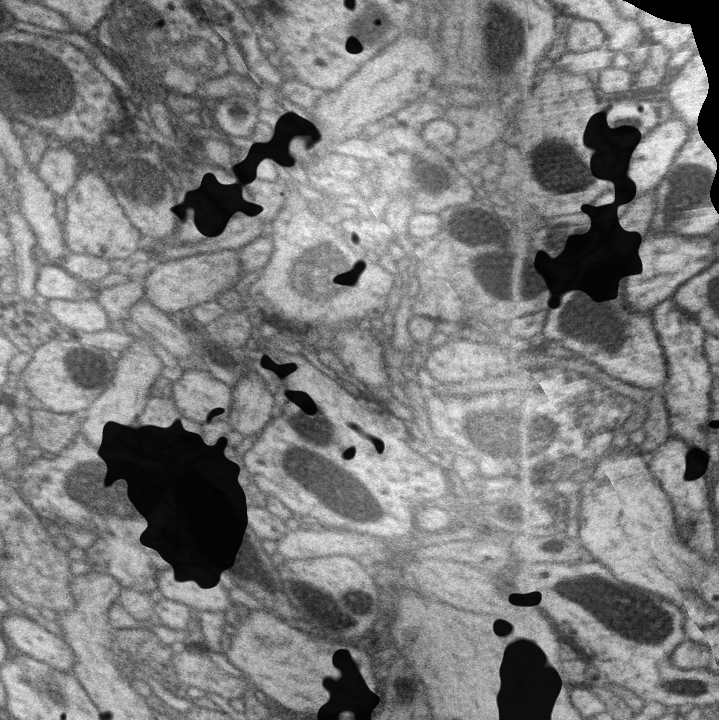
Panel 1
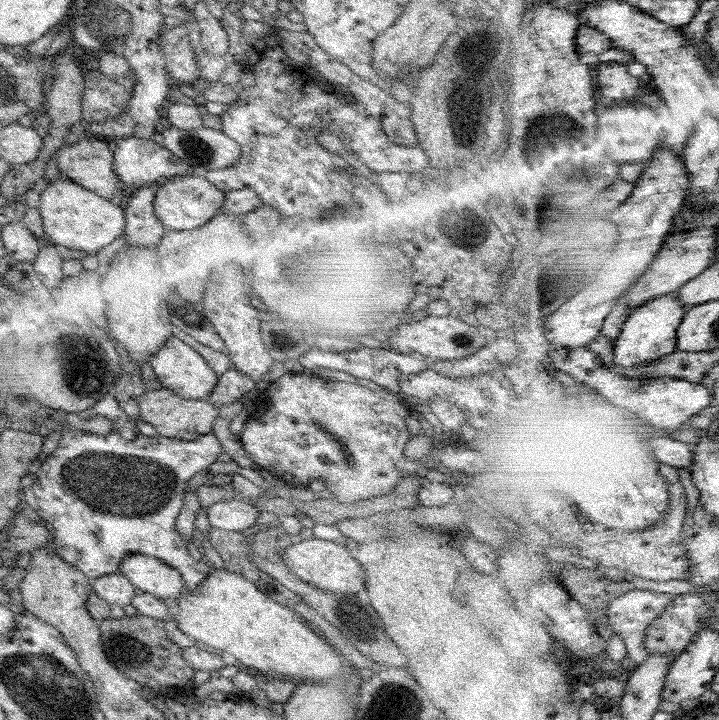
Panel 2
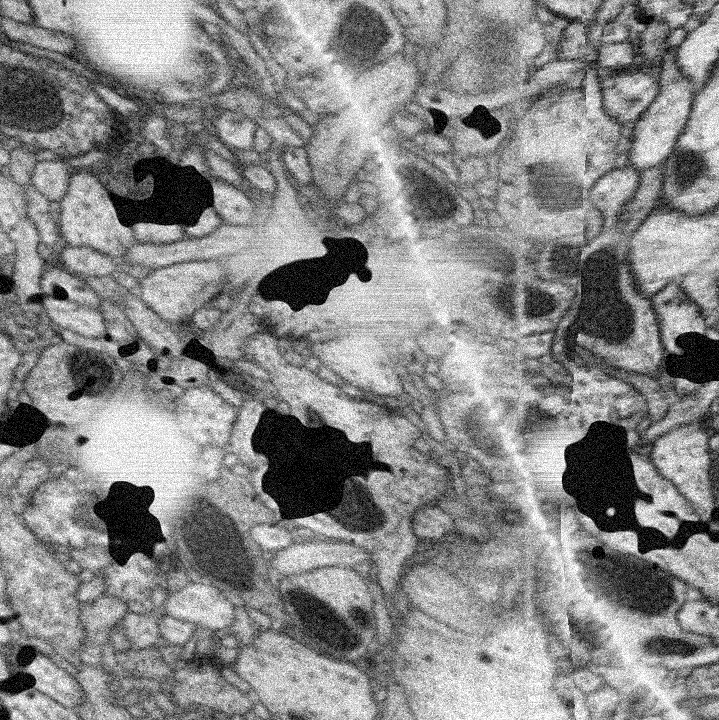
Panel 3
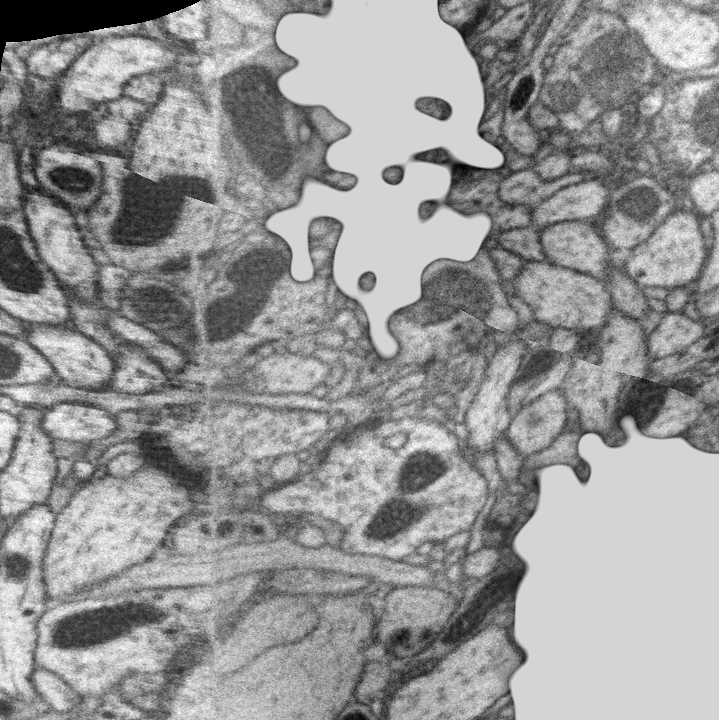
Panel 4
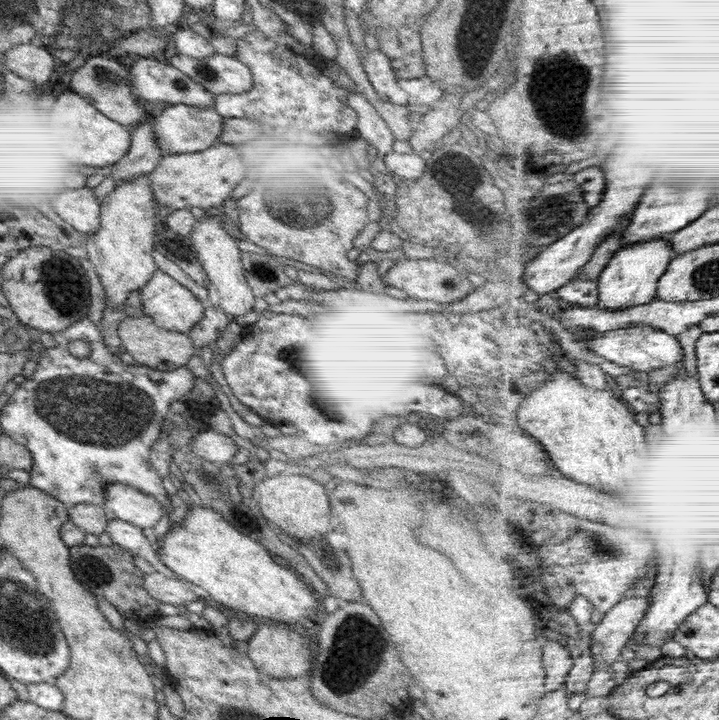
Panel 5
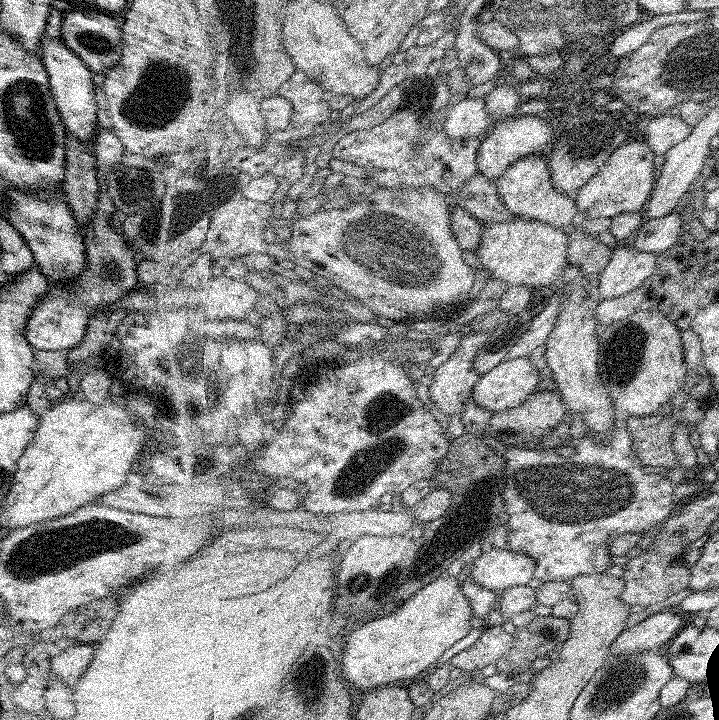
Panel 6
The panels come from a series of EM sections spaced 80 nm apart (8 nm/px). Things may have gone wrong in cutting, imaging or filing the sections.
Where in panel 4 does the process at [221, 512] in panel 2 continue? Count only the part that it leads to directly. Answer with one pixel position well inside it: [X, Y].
[478, 565]

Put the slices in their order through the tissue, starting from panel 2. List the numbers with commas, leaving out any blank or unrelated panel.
2, 5, 4, 6, 1, 3

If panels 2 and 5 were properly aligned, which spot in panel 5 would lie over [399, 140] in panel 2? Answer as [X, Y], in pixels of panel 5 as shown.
[406, 75]

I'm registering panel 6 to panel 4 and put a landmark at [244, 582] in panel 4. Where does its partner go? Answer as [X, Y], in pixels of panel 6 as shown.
[214, 519]

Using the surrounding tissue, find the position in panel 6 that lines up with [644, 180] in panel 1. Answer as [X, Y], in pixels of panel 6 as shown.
[73, 103]

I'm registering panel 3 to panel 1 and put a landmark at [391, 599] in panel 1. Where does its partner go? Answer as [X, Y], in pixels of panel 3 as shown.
[385, 618]

